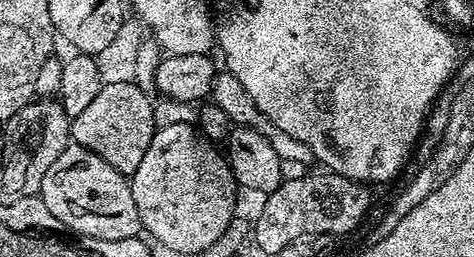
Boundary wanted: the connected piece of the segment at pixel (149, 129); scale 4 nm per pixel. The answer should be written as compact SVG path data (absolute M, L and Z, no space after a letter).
M135 82L104 84L90 107L85 107L85 111L72 120L71 141L105 159L105 163L118 173L135 173L137 167L141 167L141 159L145 159L145 151L149 151L149 143L157 128L155 109L147 97L148 90Z

